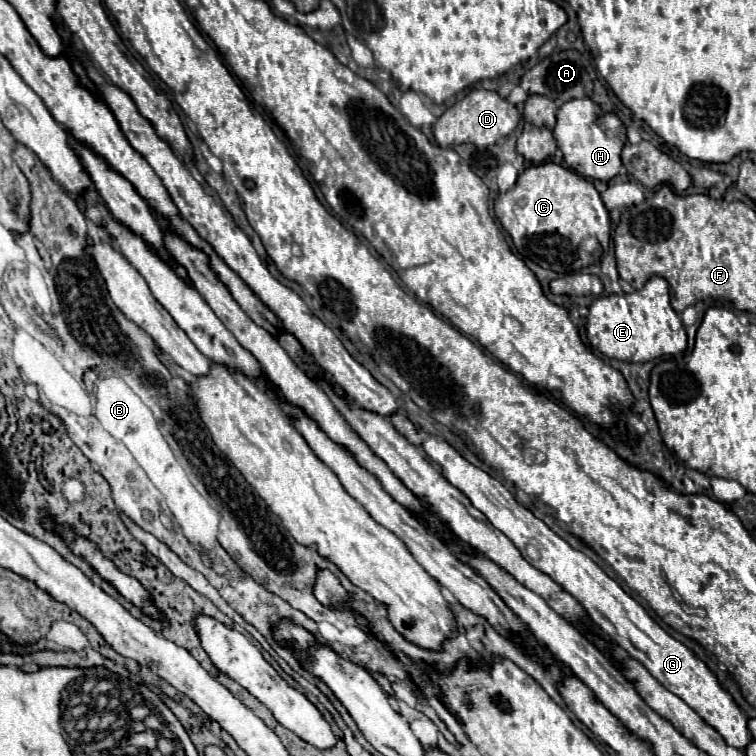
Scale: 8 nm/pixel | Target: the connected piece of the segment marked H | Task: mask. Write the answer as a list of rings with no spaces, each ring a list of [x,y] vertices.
[[[571,99],[571,101],[563,103],[557,111],[557,125],[553,129],[553,137],[559,145],[559,149],[563,151],[565,163],[573,171],[577,171],[583,177],[609,181],[621,169],[621,149],[627,143],[627,137],[625,137],[625,125],[615,115],[611,115],[611,119],[609,119],[611,131],[607,133],[601,127],[603,115],[605,115],[605,111],[595,101],[591,101],[591,99]]]

